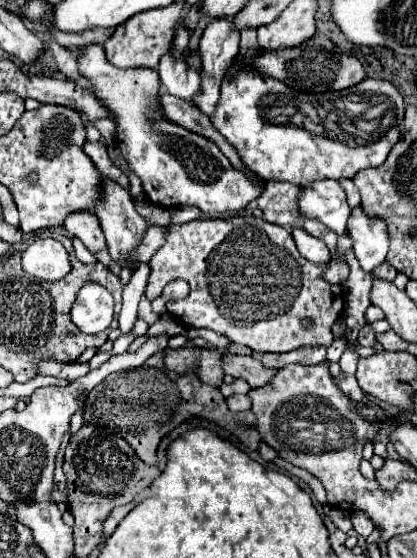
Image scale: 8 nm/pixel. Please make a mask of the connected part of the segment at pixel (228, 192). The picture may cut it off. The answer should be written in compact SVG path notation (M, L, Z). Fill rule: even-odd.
M87 45L81 49L73 49L79 53L79 69L87 77L89 89L97 93L101 103L113 113L113 121L117 123L117 147L121 149L121 155L129 163L131 171L141 179L143 193L153 205L163 207L175 207L175 205L189 205L199 207L203 213L225 213L225 211L239 211L247 207L253 199L259 197L263 189L257 185L251 185L251 181L231 167L227 157L205 137L191 133L171 121L167 121L159 109L159 77L151 69L119 69L113 67L101 45Z

